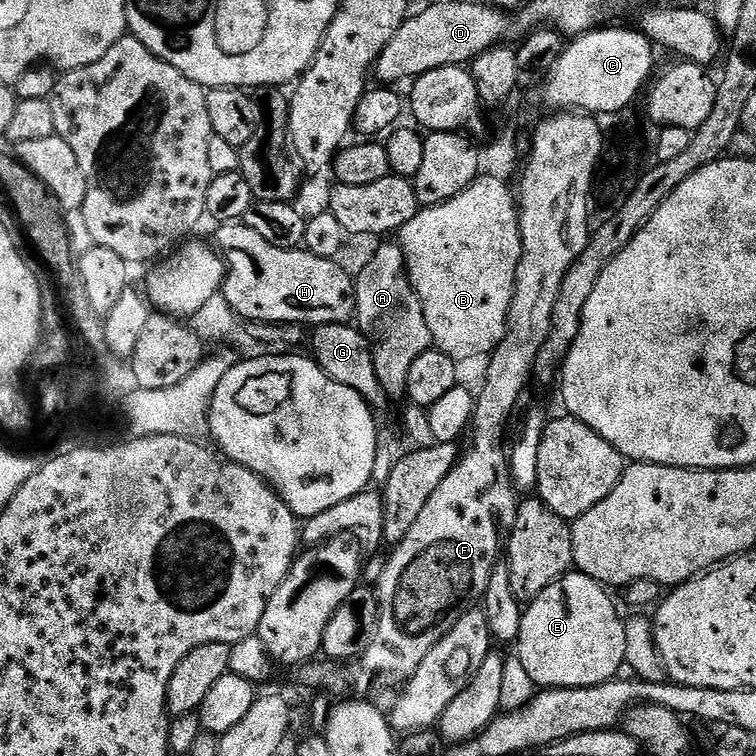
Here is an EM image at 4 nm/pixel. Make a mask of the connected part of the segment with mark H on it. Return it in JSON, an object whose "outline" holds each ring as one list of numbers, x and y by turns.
{"outline":[[224,222,216,232,215,251,224,262,223,296,244,322,257,324,347,324,356,315,356,285,353,277,336,260,318,258,300,248,270,246,262,234,242,222]]}

